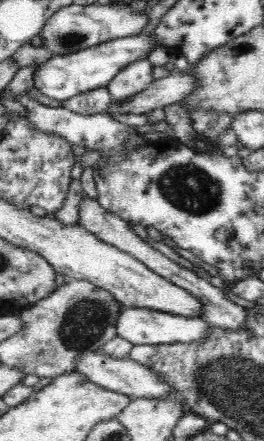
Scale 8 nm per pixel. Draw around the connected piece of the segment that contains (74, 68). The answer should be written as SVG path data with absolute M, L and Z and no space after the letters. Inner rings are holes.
M153 33L140 34L113 39L70 55L52 56L44 63L37 65L34 76L35 88L42 96L50 97L58 102L70 100L71 97L81 93L86 94L97 87L106 87L108 82L126 65L137 59L146 58L155 45L159 43Z

